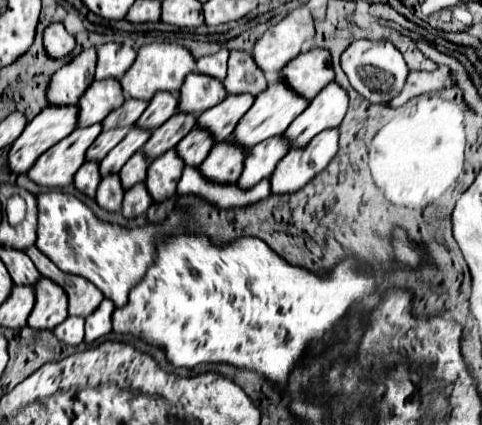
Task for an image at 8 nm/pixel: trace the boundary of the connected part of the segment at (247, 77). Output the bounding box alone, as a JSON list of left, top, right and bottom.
[223,51,267,95]

